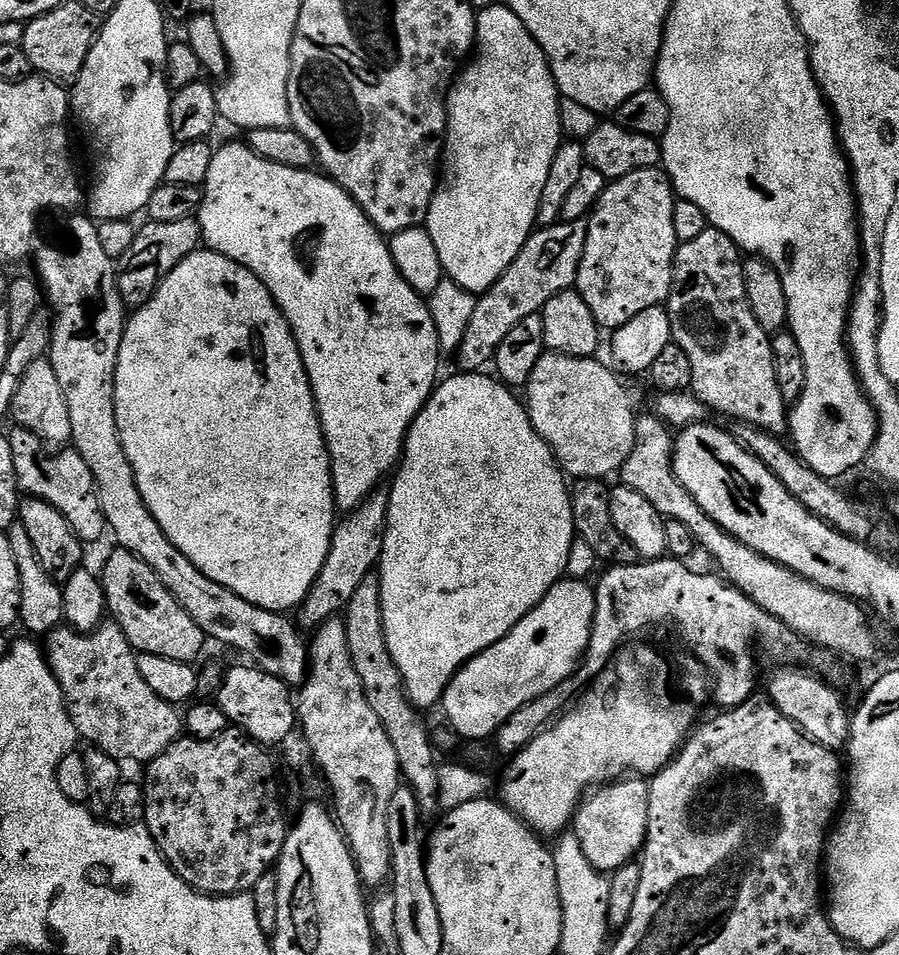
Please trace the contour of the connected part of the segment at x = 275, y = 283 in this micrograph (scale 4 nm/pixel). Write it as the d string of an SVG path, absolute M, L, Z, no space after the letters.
M247 143L224 144L213 151L210 174L206 174L202 185L198 219L203 243L211 251L246 266L246 270L254 273L266 286L266 290L270 290L274 302L282 310L298 342L298 350L302 354L302 366L306 366L318 418L322 422L322 434L326 438L326 446L332 463L332 489L336 507L340 510L356 508L368 498L369 494L381 487L383 480L380 479L388 471L389 475L397 467L410 426L424 408L425 402L431 398L438 383L438 377L441 375L439 372L442 351L438 334L435 332L434 318L431 317L431 310L425 297L417 294L408 285L406 278L398 274L398 266L394 266L394 258L388 249L385 233L378 231L370 222L370 218L366 218L364 211L352 201L346 190L342 190L342 186L338 186L328 179L327 175L316 170L297 170L290 166L278 166L274 162L266 162L266 158L258 158L258 154L254 154L254 150L250 150Z

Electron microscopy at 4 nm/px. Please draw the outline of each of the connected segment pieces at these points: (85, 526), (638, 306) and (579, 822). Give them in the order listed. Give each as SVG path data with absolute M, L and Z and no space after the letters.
M19 426L13 427L8 441L10 450L14 450L14 474L16 485L20 487L25 497L33 496L39 500L45 500L70 522L74 534L85 545L92 546L95 540L106 536L106 525L102 506L98 502L98 490L94 482L94 474L90 474L90 466L74 450L56 450L51 456L49 445L38 439L30 430Z
M655 167L611 181L593 206L574 288L590 306L601 330L626 326L642 310L661 307L667 301L678 247L674 234L677 199L668 173Z
M624 778L593 791L581 803L574 821L574 835L586 862L600 872L611 874L633 863L643 853L649 818L648 784L640 778Z

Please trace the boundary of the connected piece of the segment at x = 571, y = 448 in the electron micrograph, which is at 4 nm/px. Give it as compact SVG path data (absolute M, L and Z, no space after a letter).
M548 352L534 366L526 385L526 407L534 430L550 446L561 469L576 480L615 477L634 450L637 413L632 412L632 400L620 385L621 377L607 363L598 361Z

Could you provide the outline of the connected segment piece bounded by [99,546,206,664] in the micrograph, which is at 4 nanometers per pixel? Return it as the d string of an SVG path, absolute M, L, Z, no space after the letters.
M119 546L113 547L104 572L99 573L100 584L104 587L108 612L111 619L126 634L137 653L158 654L162 658L174 658L174 662L192 664L206 645L204 631L196 625L194 618L162 586L158 574L134 554Z

